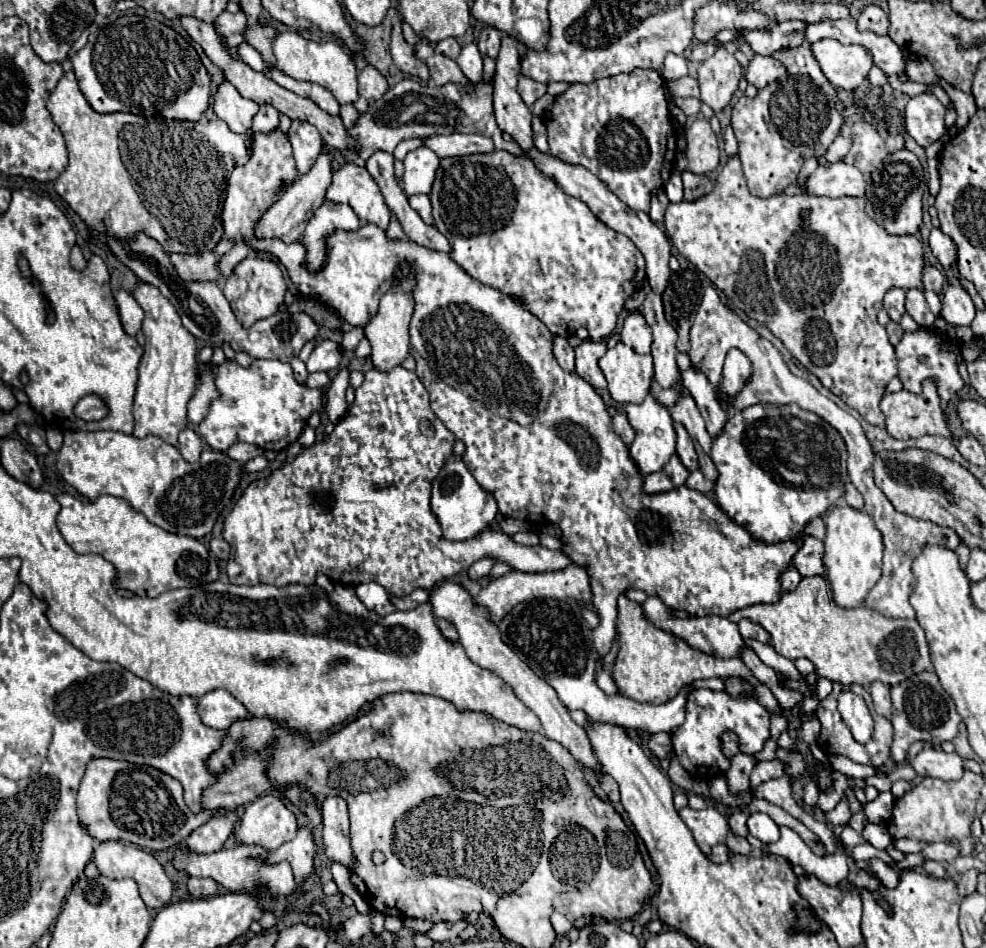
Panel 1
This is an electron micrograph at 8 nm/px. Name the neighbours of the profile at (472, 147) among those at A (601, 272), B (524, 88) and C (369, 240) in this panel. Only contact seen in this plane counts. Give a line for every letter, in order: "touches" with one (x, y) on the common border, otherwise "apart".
A: touches (468, 154)
B: apart
C: apart

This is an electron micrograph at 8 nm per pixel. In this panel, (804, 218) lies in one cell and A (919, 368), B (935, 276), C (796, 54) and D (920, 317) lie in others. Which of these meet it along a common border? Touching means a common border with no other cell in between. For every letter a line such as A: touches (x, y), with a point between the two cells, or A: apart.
A: touches (897, 360)
B: touches (921, 277)
C: touches (747, 183)
D: touches (915, 287)

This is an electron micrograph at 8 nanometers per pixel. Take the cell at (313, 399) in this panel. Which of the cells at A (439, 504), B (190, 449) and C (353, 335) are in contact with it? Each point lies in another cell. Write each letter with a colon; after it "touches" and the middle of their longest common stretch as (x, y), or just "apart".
A: apart
B: touches (199, 435)
C: apart

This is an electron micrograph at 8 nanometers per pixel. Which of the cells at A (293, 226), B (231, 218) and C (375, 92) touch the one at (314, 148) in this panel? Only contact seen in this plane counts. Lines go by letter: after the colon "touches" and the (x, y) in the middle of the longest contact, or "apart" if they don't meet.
A: touches (311, 167)
B: touches (292, 153)
C: apart

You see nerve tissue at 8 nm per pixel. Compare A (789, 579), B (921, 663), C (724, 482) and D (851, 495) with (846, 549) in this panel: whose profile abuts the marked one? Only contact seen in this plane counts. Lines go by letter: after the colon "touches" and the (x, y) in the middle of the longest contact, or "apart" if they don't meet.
A: apart
B: touches (834, 600)
C: touches (829, 509)
D: touches (852, 507)

